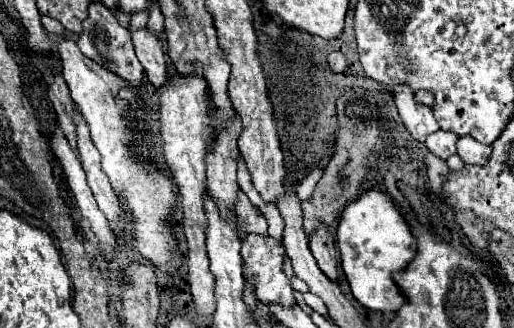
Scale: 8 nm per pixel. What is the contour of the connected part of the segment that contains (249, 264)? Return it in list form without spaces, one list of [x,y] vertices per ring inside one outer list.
[[[247,234],[243,240],[243,270],[245,276],[249,280],[249,284],[253,286],[255,298],[267,306],[271,304],[279,304],[281,308],[293,308],[297,306],[295,300],[295,290],[291,288],[291,280],[287,278],[287,274],[283,272],[283,264],[287,260],[287,250],[283,246],[281,240],[275,240],[271,236],[261,236],[261,234]]]

